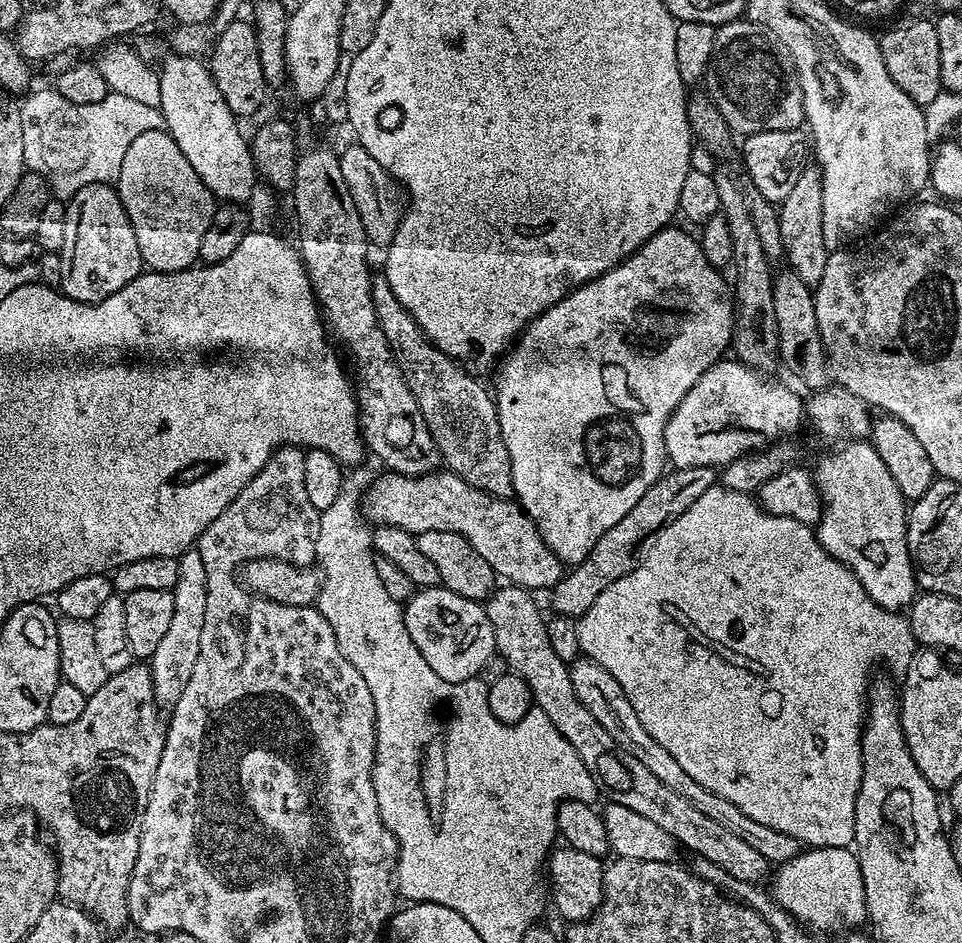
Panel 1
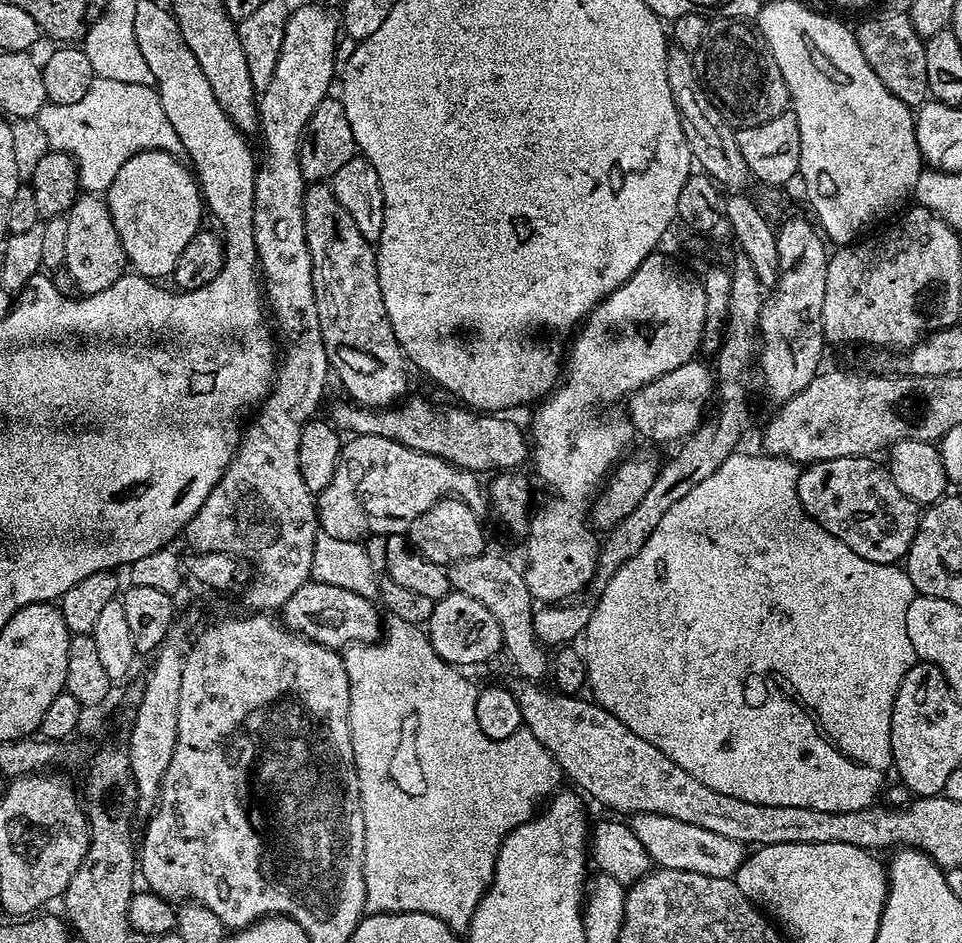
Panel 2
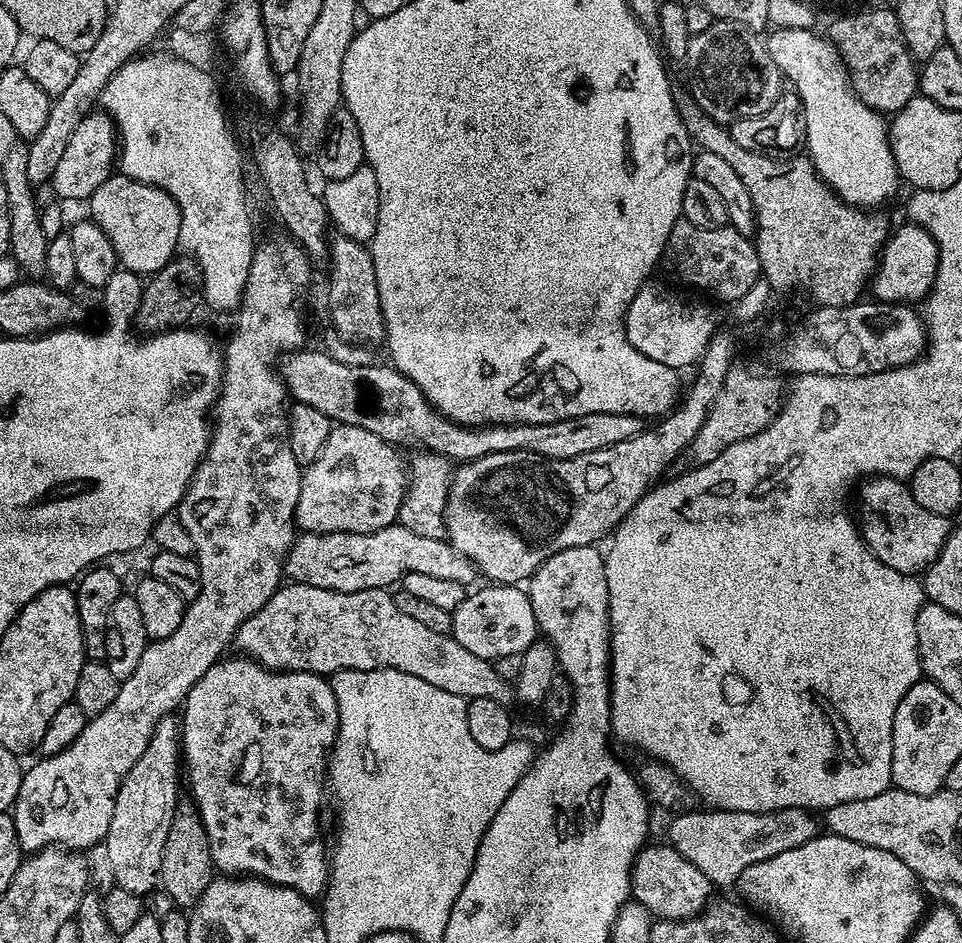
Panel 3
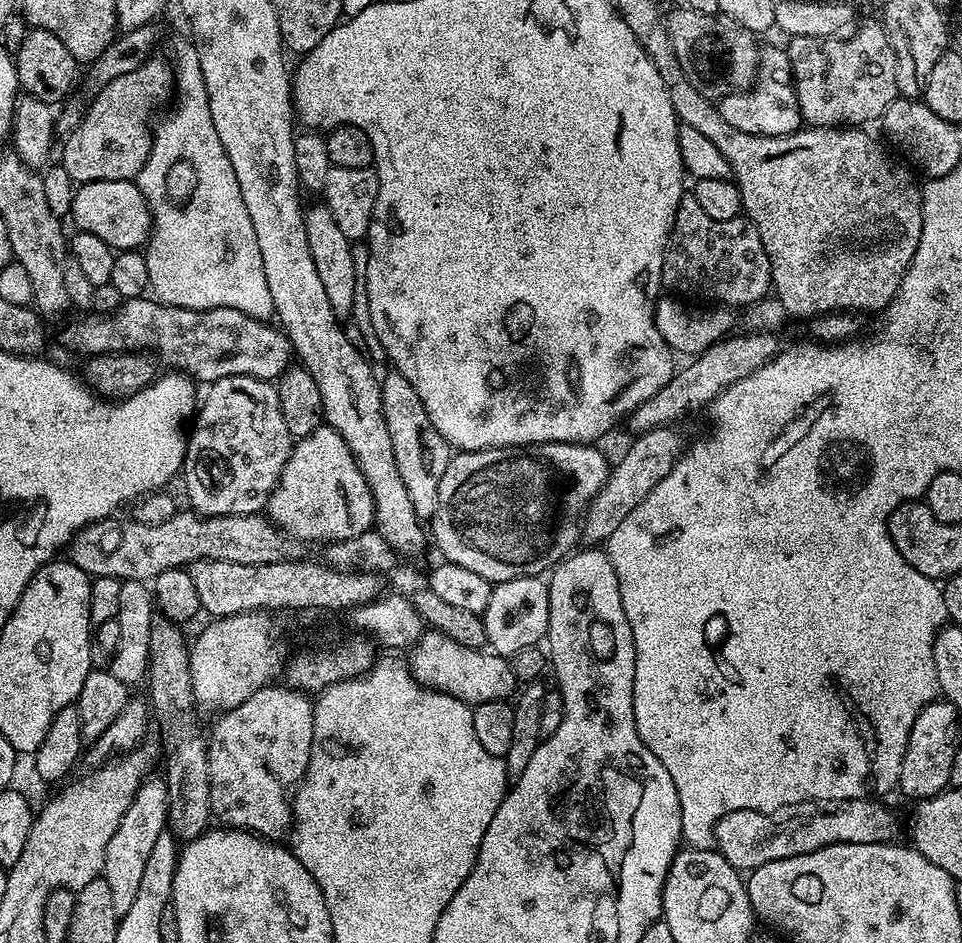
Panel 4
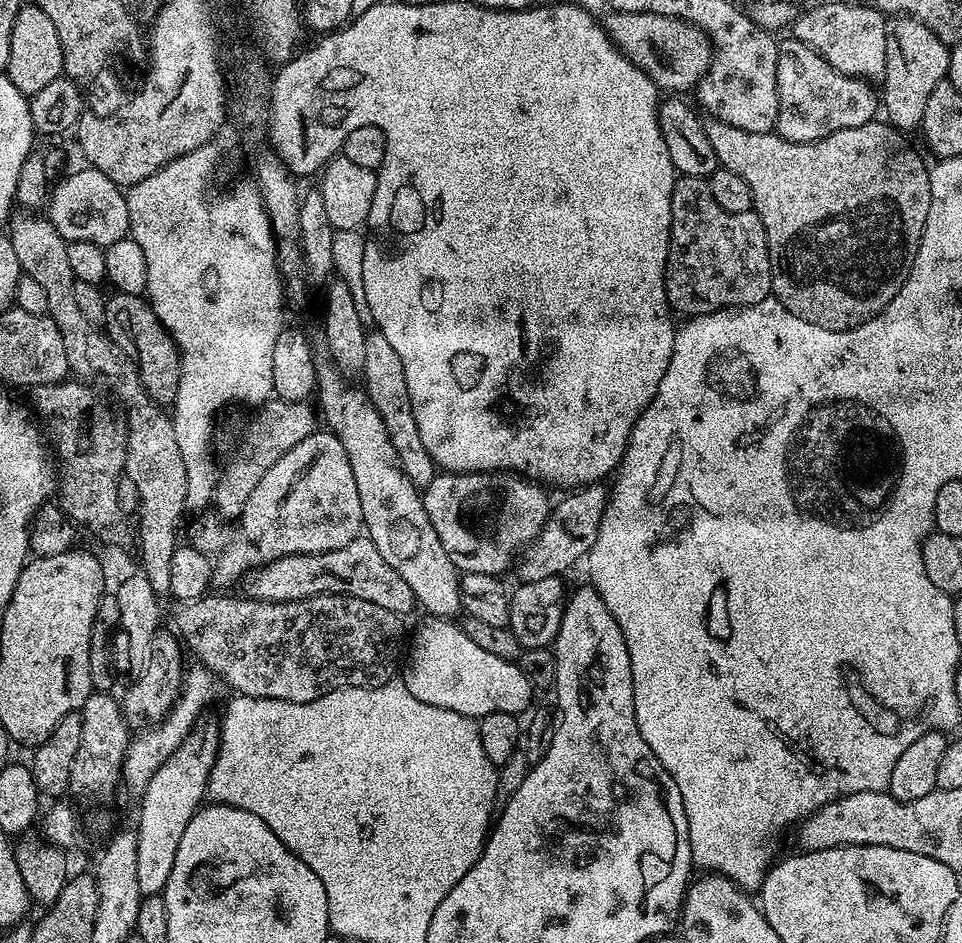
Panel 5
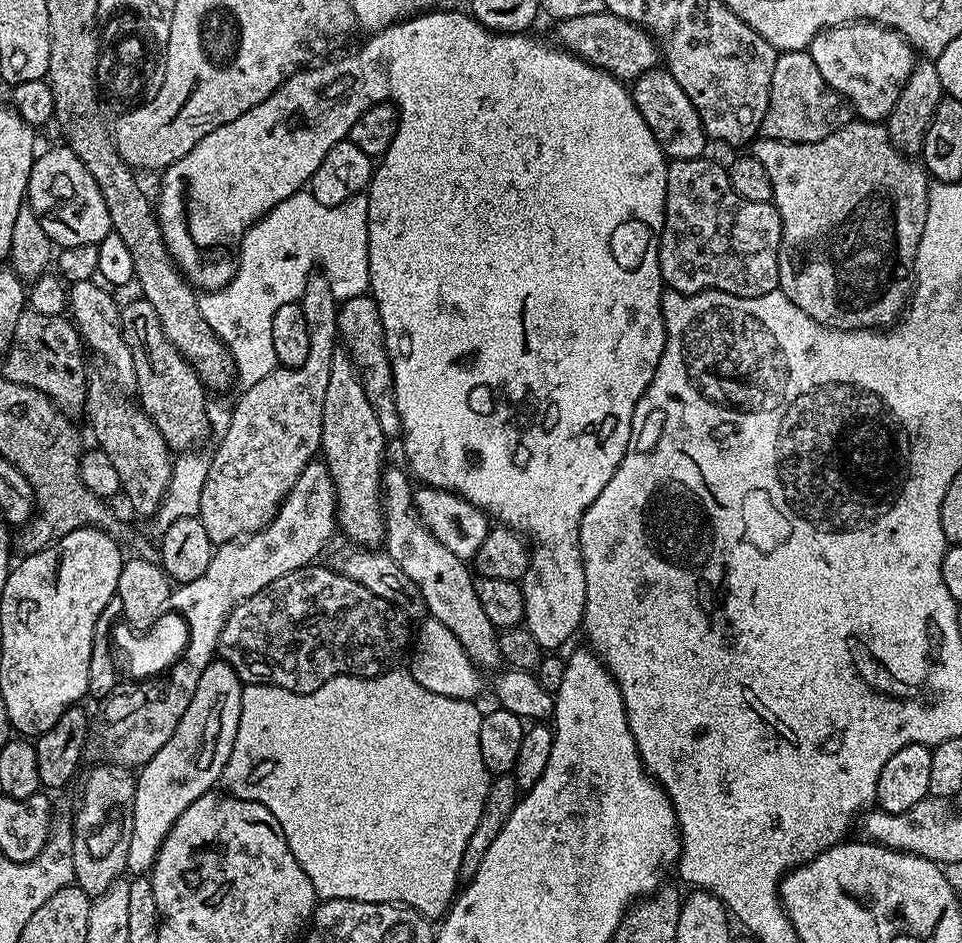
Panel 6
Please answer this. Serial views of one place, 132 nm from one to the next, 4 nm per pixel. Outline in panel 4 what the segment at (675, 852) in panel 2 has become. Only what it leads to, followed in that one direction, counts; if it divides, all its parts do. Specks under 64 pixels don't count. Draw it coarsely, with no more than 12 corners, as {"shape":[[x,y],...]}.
{"shape":[[876,798],[734,810],[714,848],[730,866],[897,839]]}

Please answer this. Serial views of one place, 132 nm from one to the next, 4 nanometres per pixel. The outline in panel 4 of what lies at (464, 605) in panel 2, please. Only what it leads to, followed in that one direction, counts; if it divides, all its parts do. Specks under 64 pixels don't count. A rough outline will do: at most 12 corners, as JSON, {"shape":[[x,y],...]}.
{"shape":[[540,576],[495,585],[482,617],[487,647],[510,658],[548,635]]}

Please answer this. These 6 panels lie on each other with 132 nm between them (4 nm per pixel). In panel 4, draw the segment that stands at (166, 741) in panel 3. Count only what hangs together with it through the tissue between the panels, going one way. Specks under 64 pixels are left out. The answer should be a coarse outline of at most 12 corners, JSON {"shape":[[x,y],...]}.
{"shape":[[167,779],[142,781],[102,878],[117,916],[130,910],[167,823]]}

